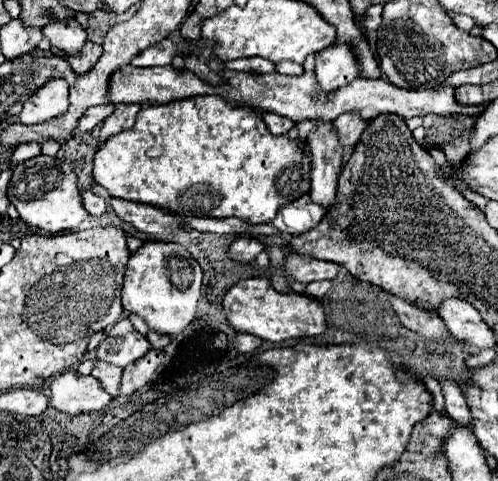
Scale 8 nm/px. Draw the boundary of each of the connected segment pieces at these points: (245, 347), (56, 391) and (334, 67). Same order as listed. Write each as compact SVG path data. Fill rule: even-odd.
M236 334L236 338L234 338L234 348L238 352L242 352L242 354L258 350L260 344L262 344L262 340L256 338L256 336L252 336L252 334Z
M70 368L52 380L52 406L64 414L76 416L82 412L102 410L112 396L94 376L82 376Z
M332 44L316 54L316 78L324 92L332 92L360 76L360 64L350 44Z

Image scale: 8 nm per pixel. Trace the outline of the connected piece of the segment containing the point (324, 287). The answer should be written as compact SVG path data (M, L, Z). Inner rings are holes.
M312 282L312 284L306 286L306 294L314 296L314 298L318 298L318 300L320 300L328 290L330 290L330 282Z

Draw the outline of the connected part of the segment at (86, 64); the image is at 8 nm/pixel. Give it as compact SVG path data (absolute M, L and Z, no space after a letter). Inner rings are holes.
M86 42L76 56L68 56L66 60L76 74L86 74L98 62L100 56L102 56L102 46L94 42Z

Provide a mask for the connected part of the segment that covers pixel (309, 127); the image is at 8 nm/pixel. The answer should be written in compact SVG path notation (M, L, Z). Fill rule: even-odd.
M300 120L294 124L294 128L288 132L290 138L298 140L298 142L306 142L306 136L316 128L316 122L314 120Z

